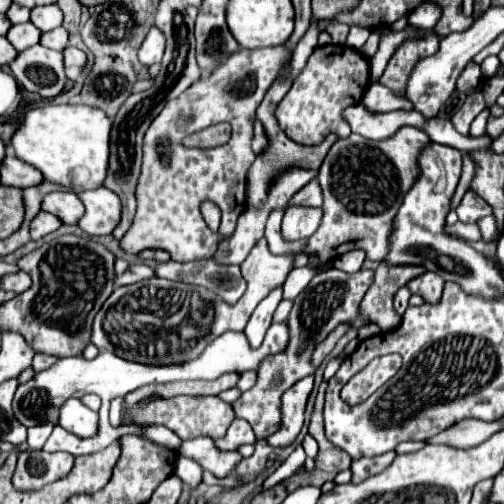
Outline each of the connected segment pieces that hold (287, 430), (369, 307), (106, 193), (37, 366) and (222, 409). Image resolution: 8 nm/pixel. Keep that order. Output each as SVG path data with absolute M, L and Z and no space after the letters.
M314 375L304 377L302 381L294 383L288 391L284 391L280 429L268 437L268 443L272 447L290 445L298 437L298 433L304 425L304 407L306 407L306 399L312 391L312 385L314 385Z
M380 263L376 279L360 303L360 315L380 325L382 331L390 331L400 323L400 317L392 317L392 299L406 281L422 275L424 269L418 265L386 265Z
M106 187L94 191L82 191L78 193L78 197L86 207L86 213L78 221L78 227L88 235L112 233L114 227L120 223L120 215L122 215L120 197Z
M36 353L34 359L32 359L32 369L38 373L38 371L44 371L48 369L52 363L56 361L56 357L50 357L50 355L44 355L44 353Z
M150 395L146 401L138 401L134 407L126 407L122 411L122 419L134 425L164 425L172 429L180 439L194 439L194 437L210 437L210 439L222 439L226 435L226 429L230 427L230 421L234 421L234 409L230 403L224 403L220 397L192 397L192 395L176 395L170 399L164 399L160 395Z

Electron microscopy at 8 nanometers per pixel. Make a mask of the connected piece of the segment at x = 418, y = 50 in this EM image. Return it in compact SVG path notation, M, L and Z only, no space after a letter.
M408 25L406 31L420 31L422 37L404 41L390 57L390 61L378 81L380 85L388 87L396 97L404 97L408 79L410 79L416 63L424 57L432 57L440 45L440 37L434 29L418 29L414 25Z

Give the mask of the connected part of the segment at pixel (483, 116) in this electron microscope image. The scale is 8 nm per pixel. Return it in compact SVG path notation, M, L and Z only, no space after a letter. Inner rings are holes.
M486 107L474 121L472 121L472 127L470 127L470 133L472 133L472 137L480 137L480 135L484 135L484 131L486 131L486 121L488 121L488 117L490 117L490 109Z

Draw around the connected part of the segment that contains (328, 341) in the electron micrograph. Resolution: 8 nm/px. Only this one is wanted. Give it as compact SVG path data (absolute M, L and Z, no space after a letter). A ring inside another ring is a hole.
M340 323L340 325L338 325L338 327L336 327L336 329L334 329L334 331L332 331L324 341L322 341L322 343L316 345L316 349L314 349L314 353L312 353L312 359L310 359L314 367L318 367L318 365L322 363L322 359L324 359L324 357L334 349L336 341L338 341L338 339L340 339L340 337L342 337L350 327L352 327L350 323Z

